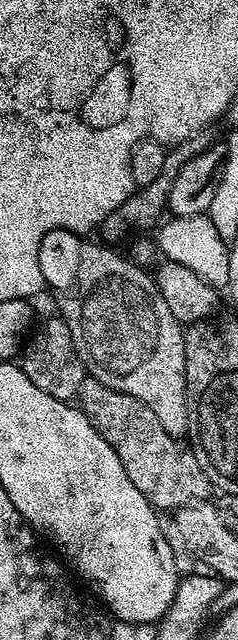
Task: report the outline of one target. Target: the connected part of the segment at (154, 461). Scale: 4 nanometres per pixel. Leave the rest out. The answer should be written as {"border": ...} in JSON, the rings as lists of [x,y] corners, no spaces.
{"border":[[[88,377],[80,386],[78,406],[94,429],[118,453],[126,477],[134,481],[134,489],[142,493],[157,512],[175,513],[182,507],[204,501],[214,485],[208,475],[200,468],[195,450],[183,447],[177,436],[171,435],[154,417],[154,409],[118,389],[110,389],[98,380]]]}

